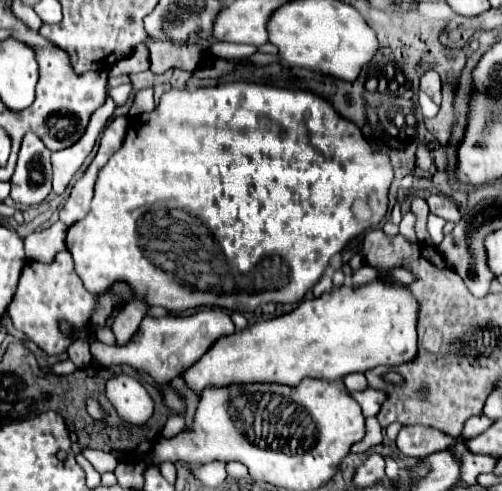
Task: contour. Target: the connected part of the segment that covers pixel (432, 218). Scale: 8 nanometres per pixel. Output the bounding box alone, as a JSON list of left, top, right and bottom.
[427,213,447,247]

